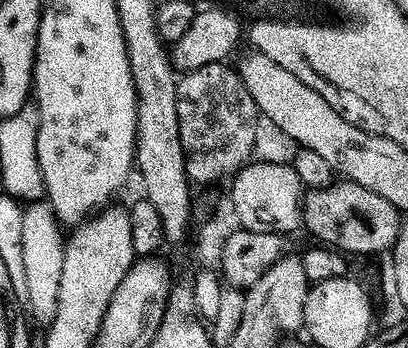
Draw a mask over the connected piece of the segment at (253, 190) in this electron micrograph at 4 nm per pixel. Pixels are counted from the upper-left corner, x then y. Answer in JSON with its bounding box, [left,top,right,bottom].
[233,161,303,236]

